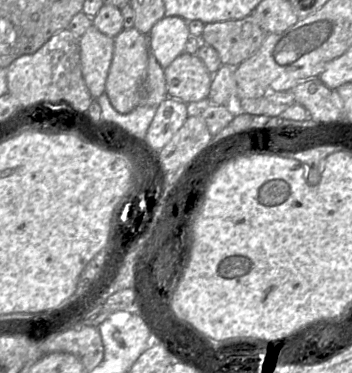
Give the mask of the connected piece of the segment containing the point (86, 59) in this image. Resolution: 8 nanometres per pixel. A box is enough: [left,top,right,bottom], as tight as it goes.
[79,25,114,100]

